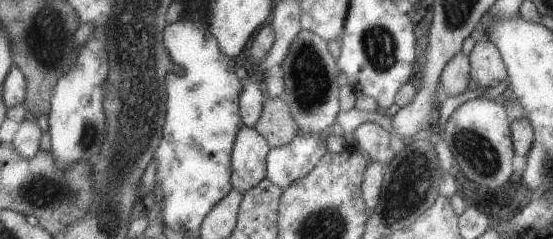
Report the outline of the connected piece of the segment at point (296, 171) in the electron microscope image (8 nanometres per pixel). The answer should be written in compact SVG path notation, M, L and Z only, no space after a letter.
M298 129L288 144L270 148L266 155L265 178L283 189L307 175L326 152L322 134Z

